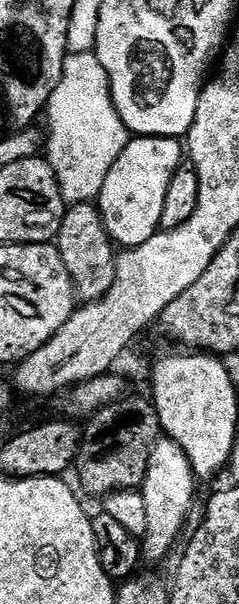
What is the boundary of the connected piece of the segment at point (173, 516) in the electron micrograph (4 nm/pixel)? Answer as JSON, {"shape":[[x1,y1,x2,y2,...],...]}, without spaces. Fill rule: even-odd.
{"shape":[[164,436,158,438,155,448,151,448,147,474,139,487,147,510,147,532,140,538,142,563,161,562,172,552,173,545,189,518,197,485,199,482,191,468,191,460,187,460,187,452,183,452,183,448,175,444,175,440]]}

